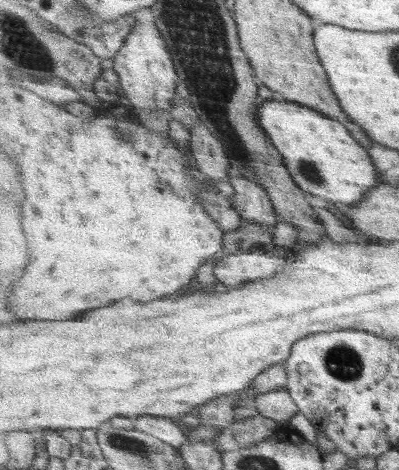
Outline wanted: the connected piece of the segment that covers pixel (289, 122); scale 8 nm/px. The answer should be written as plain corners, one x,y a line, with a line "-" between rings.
267,100
259,106
261,125
283,154
288,169
305,191
330,202
353,205
382,183
370,149
363,146
344,123
313,107
289,100

